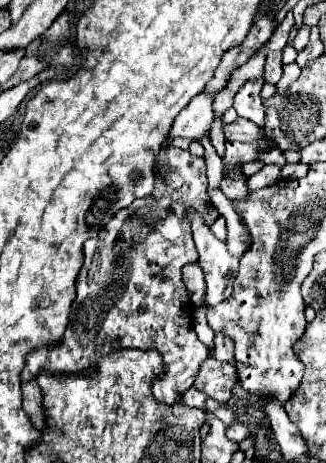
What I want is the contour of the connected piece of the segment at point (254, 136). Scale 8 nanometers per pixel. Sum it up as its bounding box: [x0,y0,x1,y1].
[224,118,264,142]

